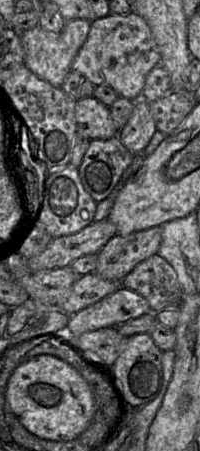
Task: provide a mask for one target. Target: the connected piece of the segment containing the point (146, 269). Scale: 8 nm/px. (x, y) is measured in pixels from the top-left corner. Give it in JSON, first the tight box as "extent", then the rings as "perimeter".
{"extent":[121,254,183,313],"perimeter":[[[159,254],[136,265],[121,281],[121,286],[142,295],[155,313],[178,308],[183,299],[176,271]]]}

